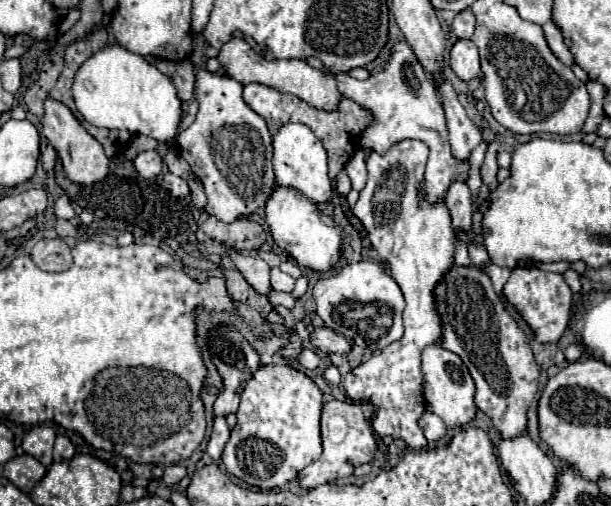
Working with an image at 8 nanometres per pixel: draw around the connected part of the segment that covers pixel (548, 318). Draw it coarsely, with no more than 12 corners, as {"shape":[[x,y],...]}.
{"shape":[[513,268],[503,292],[535,330],[557,342],[573,294],[561,274]]}

